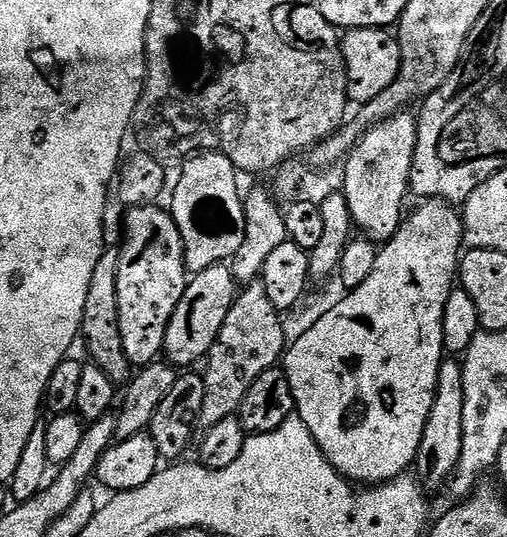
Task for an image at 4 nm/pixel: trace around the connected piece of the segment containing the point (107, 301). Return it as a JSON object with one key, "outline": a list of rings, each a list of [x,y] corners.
{"outline":[[[115,248],[104,249],[97,268],[93,268],[93,280],[89,280],[89,296],[85,296],[85,312],[81,342],[87,345],[91,353],[90,361],[109,376],[116,384],[123,384],[132,377],[133,367],[129,356],[125,356],[125,344],[121,344],[121,320],[117,308],[117,264],[119,251]]]}

